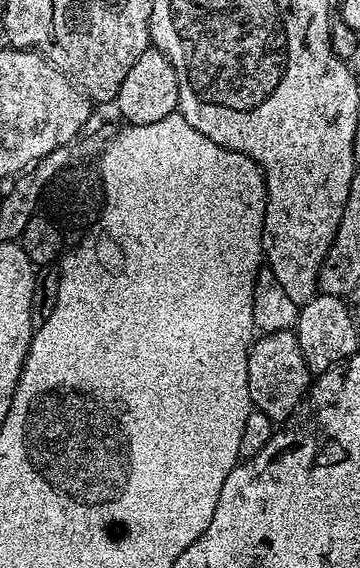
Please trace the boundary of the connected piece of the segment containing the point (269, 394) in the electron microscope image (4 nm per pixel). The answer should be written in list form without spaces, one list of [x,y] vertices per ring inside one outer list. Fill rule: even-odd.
[[[293,331],[268,332],[259,335],[250,346],[248,354],[248,394],[257,411],[268,414],[275,422],[289,420],[306,396],[312,383],[312,373],[300,354],[298,337]]]

